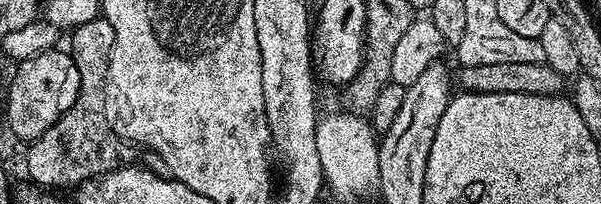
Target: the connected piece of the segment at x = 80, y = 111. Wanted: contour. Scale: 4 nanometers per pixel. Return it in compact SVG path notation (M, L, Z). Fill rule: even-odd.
M100 16L74 27L70 34L69 53L79 73L77 100L73 100L73 108L61 115L53 128L49 128L26 147L27 174L32 178L28 179L39 188L74 188L85 180L98 178L100 174L116 169L121 162L121 142L109 121L106 106L106 102L109 102L109 98L106 98L106 94L109 94L107 59L111 57L113 48L113 28L109 20Z

